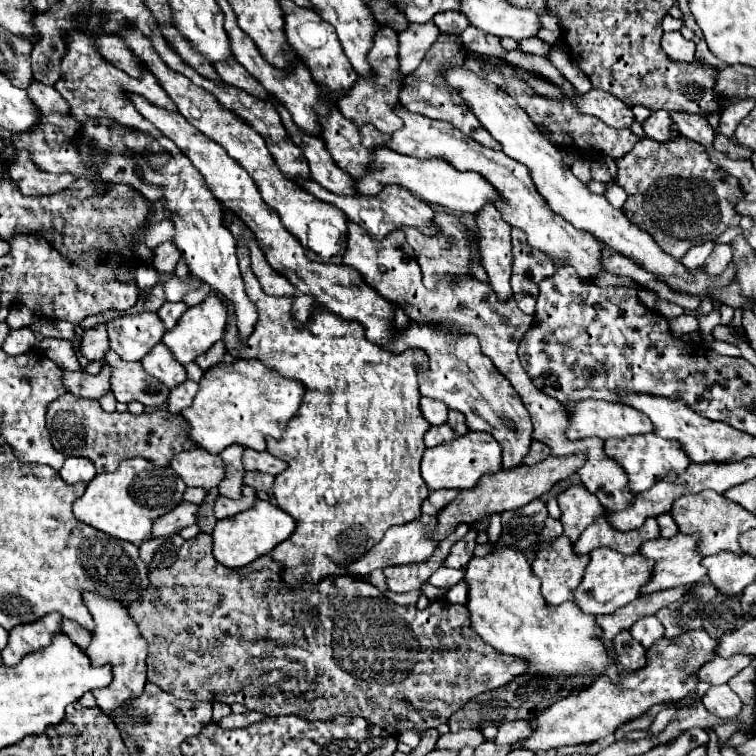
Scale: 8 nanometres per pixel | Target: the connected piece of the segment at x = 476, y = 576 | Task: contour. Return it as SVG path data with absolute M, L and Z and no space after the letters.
M499 547L487 557L473 557L465 569L467 583L467 609L471 613L471 629L493 649L521 657L531 663L531 673L537 675L563 675L569 679L583 679L577 685L589 685L595 677L609 675L611 681L619 681L617 665L607 657L605 645L595 637L601 635L601 629L595 623L595 617L583 613L575 601L567 601L563 605L547 605L539 591L539 579L531 573L531 565L523 553L511 547Z

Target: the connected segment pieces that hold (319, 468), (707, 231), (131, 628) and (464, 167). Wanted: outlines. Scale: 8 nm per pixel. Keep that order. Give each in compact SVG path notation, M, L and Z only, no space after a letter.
M237 241L237 253L239 253L241 275L243 275L243 281L245 281L245 291L247 291L249 299L257 305L259 317L257 317L257 323L255 323L253 333L251 333L245 341L241 341L241 339L239 339L239 331L237 331L237 327L235 327L235 313L231 313L231 305L229 305L227 327L225 327L225 333L223 333L223 341L225 341L225 345L227 345L229 355L231 355L231 357L237 357L237 359L251 359L251 357L255 357L255 359L263 361L267 367L275 369L277 373L281 373L281 375L285 375L285 377L289 377L289 379L295 379L295 381L299 379L299 381L303 383L303 387L305 387L301 407L299 407L297 415L289 421L289 425L287 425L283 437L281 437L281 439L267 437L267 451L269 451L271 455L275 455L275 457L287 461L287 465L289 465L287 471L283 471L279 477L275 477L273 497L275 497L277 505L297 521L297 529L293 531L293 535L291 535L287 541L279 543L279 545L271 551L271 557L273 557L275 561L279 561L279 563L285 565L283 577L285 577L289 583L299 583L301 577L307 579L307 581L321 581L321 579L327 577L327 575L343 575L343 573L347 573L347 571L345 571L345 569L347 569L347 563L353 563L355 559L363 557L373 545L377 545L377 543L383 539L383 535L385 535L385 531L387 531L389 527L393 527L393 525L405 525L405 523L415 521L415 519L421 517L421 501L429 495L429 489L427 489L427 485L423 485L423 477L421 477L421 473L419 473L419 463L421 463L423 451L427 449L423 437L425 437L425 433L427 433L427 429L429 429L431 425L429 425L429 421L423 417L423 413L421 413L421 409L419 409L421 393L419 393L419 385L417 385L417 383L419 383L419 381L417 381L417 379L419 379L417 375L419 375L419 369L425 369L425 367L427 367L427 353L425 353L423 349L409 349L409 351L405 351L405 353L393 353L393 351L389 351L389 349L385 349L385 347L379 347L379 345L367 341L367 337L365 337L365 333L363 333L363 327L361 327L359 323L345 321L345 319L337 317L335 313L331 313L329 309L325 309L325 307L321 307L321 305L315 305L315 307L313 307L313 313L311 313L311 317L309 317L307 323L299 323L299 321L293 317L293 313L291 313L291 307L293 307L293 303L295 303L295 297L271 297L271 295L263 293L263 287L259 285L259 279L255 277L255 273L253 273L253 269L251 269L251 253L249 253L249 247L245 245L245 241Z
M683 135L673 137L667 143L641 139L627 155L615 159L615 165L617 165L615 183L623 187L625 193L629 195L623 205L623 213L627 213L627 217L631 217L631 221L635 221L639 229L651 233L651 237L655 237L655 243L675 259L681 259L695 245L715 241L729 225L737 221L739 213L735 211L735 205L743 199L745 193L743 187L739 185L739 179L735 179L725 169L715 165L707 157L707 149L703 145Z
M89 591L83 593L83 601L89 607L89 613L93 615L93 621L95 621L93 641L87 649L87 657L91 659L93 667L109 665L111 671L113 671L113 681L103 689L93 691L93 695L97 699L97 707L105 715L113 717L113 711L117 711L119 707L127 705L127 701L131 701L133 697L139 697L139 693L143 693L143 687L147 683L147 679L145 679L147 643L141 639L137 625L133 623L127 609L119 601L105 599L105 597L89 593Z
M399 105L395 107L395 113L403 119L403 129L395 131L391 135L391 139L385 143L389 149L419 157L419 159L439 157L439 159L445 159L451 165L455 165L459 171L481 173L491 185L495 185L495 189L499 191L499 195L505 201L505 203L495 203L495 207L499 209L503 219L511 227L523 229L527 233L527 243L531 247L535 247L547 255L559 257L559 259L569 259L567 263L573 265L577 269L577 275L583 279L591 279L593 275L601 273L599 243L589 233L579 233L579 229L575 229L569 221L563 221L563 217L559 217L557 213L551 213L551 209L547 209L547 201L543 201L543 197L539 197L535 183L531 181L531 177L523 165L519 165L515 159L507 157L503 151L495 151L495 149L487 149L487 147L479 145L475 139L467 137L465 133L461 133L447 121L435 121L435 119L423 117L419 113L411 113Z

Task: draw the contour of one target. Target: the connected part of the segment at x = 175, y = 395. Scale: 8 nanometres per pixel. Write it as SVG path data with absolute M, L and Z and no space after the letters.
M187 379L187 381L179 383L179 387L171 389L171 393L169 393L167 409L169 409L171 413L181 413L185 407L189 407L189 405L193 403L197 391L199 391L199 385L197 385L195 381L189 381L189 379Z

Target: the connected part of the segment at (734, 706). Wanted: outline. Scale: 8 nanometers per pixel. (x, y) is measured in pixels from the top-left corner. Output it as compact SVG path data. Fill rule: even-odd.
M727 685L711 687L701 701L709 713L721 719L735 719L743 709L743 701Z

